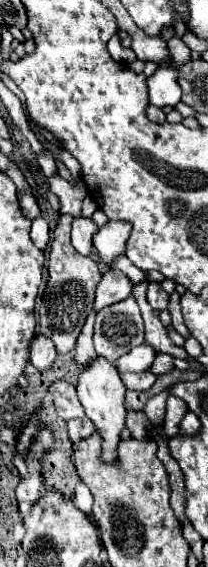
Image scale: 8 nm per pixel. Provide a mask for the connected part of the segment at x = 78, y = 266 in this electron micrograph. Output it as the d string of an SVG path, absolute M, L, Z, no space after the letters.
M63 214L53 232L49 264L47 264L49 282L47 282L47 290L43 292L43 304L39 306L39 332L49 336L55 342L55 348L59 354L67 354L75 348L77 336L79 336L89 312L93 312L95 288L101 280L99 264L91 258L77 254L77 250L73 250L71 240L69 240L71 222L73 222L73 216Z

